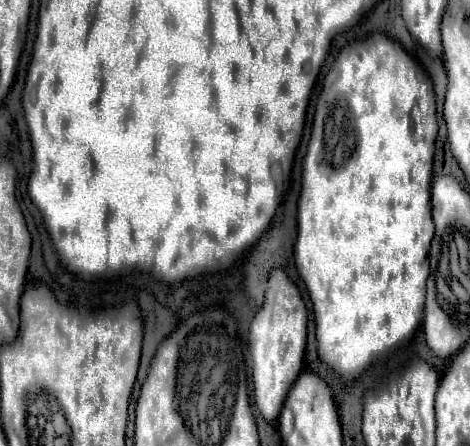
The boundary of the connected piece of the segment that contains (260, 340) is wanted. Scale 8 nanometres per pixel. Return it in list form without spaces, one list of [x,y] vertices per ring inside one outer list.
[[[273,269],[265,285],[265,301],[257,311],[249,329],[249,351],[253,357],[253,387],[255,403],[261,415],[275,423],[283,407],[285,395],[303,369],[307,341],[307,309],[295,283],[283,269]]]

